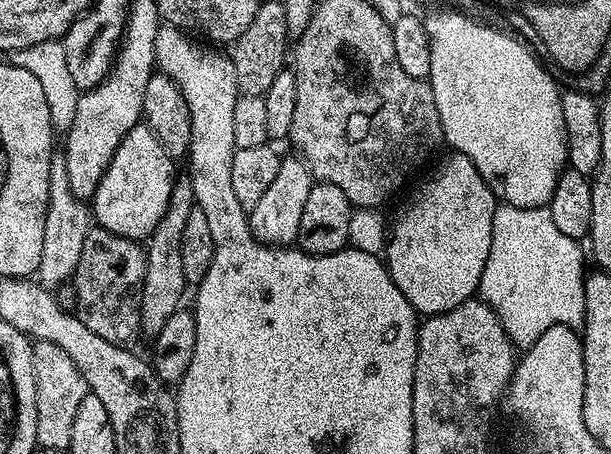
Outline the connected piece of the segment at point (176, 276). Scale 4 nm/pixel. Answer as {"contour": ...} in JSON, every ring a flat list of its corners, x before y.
{"contour":[[188,173,173,178,170,189,170,201,166,201,166,213,162,213,162,221,154,225,154,233,146,240,146,273,142,285,142,301,140,302,140,329,145,336,154,337,166,325,166,321,175,311,181,310,184,290,189,286,182,273,182,233,186,229,186,221,190,213,197,210,194,197,194,185]]}

